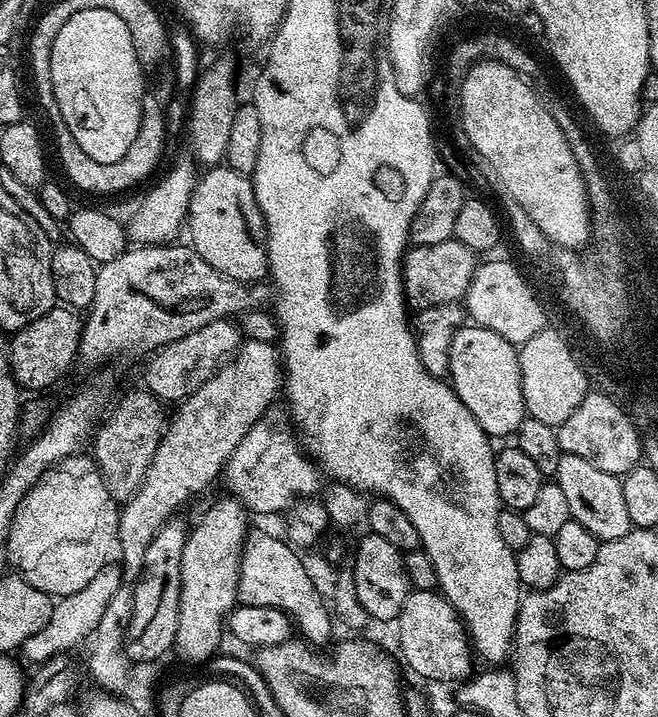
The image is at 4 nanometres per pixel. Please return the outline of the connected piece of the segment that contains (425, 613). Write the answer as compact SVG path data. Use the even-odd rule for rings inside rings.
M409 591L400 616L394 622L394 628L396 628L396 640L400 643L399 659L401 661L404 659L408 663L408 668L414 675L421 676L424 680L456 680L455 682L463 682L473 675L474 649L468 629L454 610L454 606L450 606L450 602L445 596L440 595L439 591Z

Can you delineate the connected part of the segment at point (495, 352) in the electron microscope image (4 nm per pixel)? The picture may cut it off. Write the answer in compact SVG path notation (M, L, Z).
M461 326L448 347L448 376L453 390L489 438L511 437L526 419L517 345L479 326Z

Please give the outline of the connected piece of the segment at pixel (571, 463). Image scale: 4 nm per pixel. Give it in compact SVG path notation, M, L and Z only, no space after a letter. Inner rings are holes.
M578 454L561 455L554 477L554 482L562 486L572 519L586 526L586 530L590 530L590 534L594 534L601 542L622 538L633 529L630 515L627 514L621 481L621 477L606 474L606 470L598 470L594 462L578 458Z

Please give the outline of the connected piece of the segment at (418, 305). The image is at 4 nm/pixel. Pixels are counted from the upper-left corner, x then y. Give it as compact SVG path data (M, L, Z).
M454 238L446 242L434 242L434 246L417 244L409 247L404 256L402 269L404 295L407 303L413 309L419 310L463 301L477 267L477 253L472 252L470 246L466 246Z

